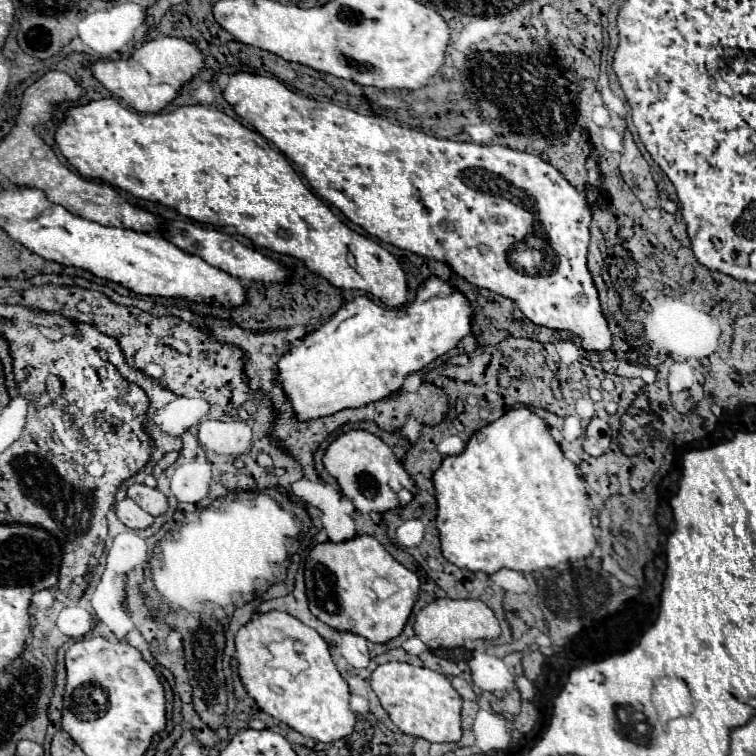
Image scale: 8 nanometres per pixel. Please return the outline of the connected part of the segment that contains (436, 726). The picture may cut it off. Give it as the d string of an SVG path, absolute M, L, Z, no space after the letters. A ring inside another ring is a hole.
M386 662L386 664L380 664L372 672L372 690L380 698L380 704L388 712L390 720L404 734L420 736L420 738L426 738L428 742L456 742L456 740L460 740L460 736L462 736L462 728L460 728L462 698L460 698L460 694L456 694L456 690L452 690L448 676L434 672L430 668L424 668L424 666L412 666L408 662Z

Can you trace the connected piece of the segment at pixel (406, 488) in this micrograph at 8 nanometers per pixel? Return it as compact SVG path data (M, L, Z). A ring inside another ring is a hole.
M350 430L336 436L326 448L322 462L328 474L338 480L342 494L352 500L358 512L386 512L408 504L416 494L416 486L402 468L400 460L396 460L392 450L378 436L366 430Z

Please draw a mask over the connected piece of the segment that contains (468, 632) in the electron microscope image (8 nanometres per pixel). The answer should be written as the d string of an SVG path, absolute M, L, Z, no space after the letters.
M440 598L416 614L414 632L428 648L442 648L442 646L456 648L462 646L466 640L474 640L474 638L498 638L500 624L494 612L480 600Z

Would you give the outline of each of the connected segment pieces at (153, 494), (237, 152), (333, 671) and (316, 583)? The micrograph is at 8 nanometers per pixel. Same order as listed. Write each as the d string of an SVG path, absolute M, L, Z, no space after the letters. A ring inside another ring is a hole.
M144 484L128 486L128 498L132 498L142 510L146 510L152 516L160 516L160 514L164 514L168 510L166 496L160 490L148 488Z
M102 98L70 108L66 112L66 120L56 130L56 144L84 178L104 180L106 184L118 186L136 198L170 206L196 222L234 226L254 244L302 260L308 270L324 276L336 288L364 290L388 308L398 308L408 302L408 282L400 262L374 240L350 230L304 186L296 170L268 144L266 138L226 116L222 110L196 104L180 106L174 112L140 114L122 106L114 98Z
M272 610L238 630L236 654L240 680L266 714L326 744L352 734L356 714L348 704L348 684L330 658L328 642L314 628L286 612Z
M354 536L348 542L328 540L316 544L306 558L304 570L310 612L330 628L360 634L370 642L382 644L396 638L418 600L418 576L396 562L374 536ZM376 578L386 578L398 584L400 590L386 600L380 600L372 590Z

